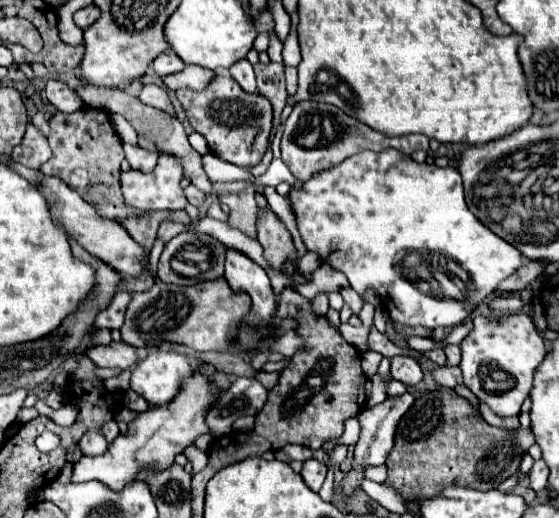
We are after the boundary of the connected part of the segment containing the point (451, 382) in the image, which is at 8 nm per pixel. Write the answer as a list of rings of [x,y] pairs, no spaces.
[[[440,366],[440,368],[436,368],[436,370],[432,372],[432,376],[434,376],[434,380],[436,380],[440,386],[444,386],[444,388],[452,388],[452,390],[454,390],[458,384],[464,382],[460,370],[458,370],[458,368],[448,368],[448,366]]]

